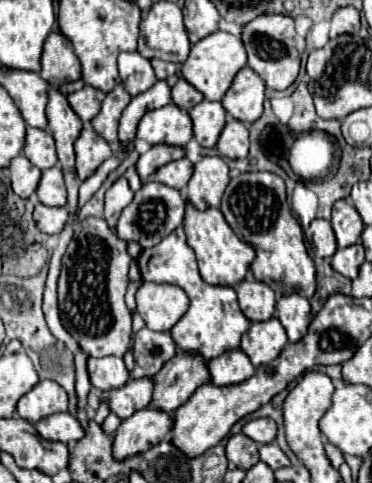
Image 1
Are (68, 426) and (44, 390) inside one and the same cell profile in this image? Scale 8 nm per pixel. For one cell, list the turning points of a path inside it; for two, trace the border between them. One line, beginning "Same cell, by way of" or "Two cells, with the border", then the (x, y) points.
Two cells, with the border (35, 425), (42, 418), (50, 416), (50, 414), (57, 414), (69, 411)

